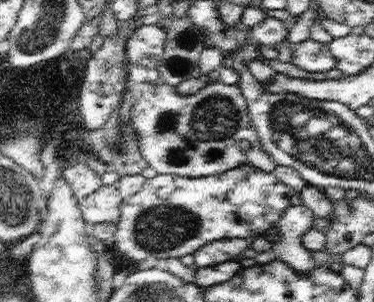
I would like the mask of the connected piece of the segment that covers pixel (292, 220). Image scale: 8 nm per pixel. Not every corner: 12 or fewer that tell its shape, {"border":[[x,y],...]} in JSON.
{"border":[[304,204],[288,206],[266,230],[274,258],[296,272],[314,268],[302,244],[312,230],[314,212]]}

